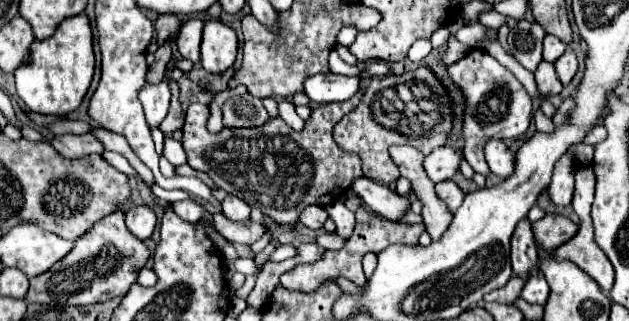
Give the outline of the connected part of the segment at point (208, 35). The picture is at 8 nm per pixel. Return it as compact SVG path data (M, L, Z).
M208 19L204 25L200 47L202 67L210 73L224 73L234 65L236 51L238 51L238 37L234 29L230 29L222 21Z

